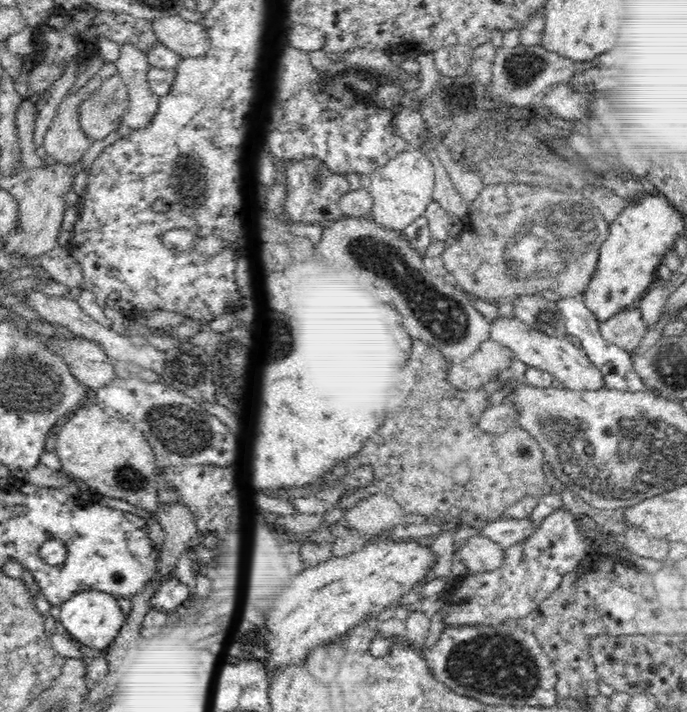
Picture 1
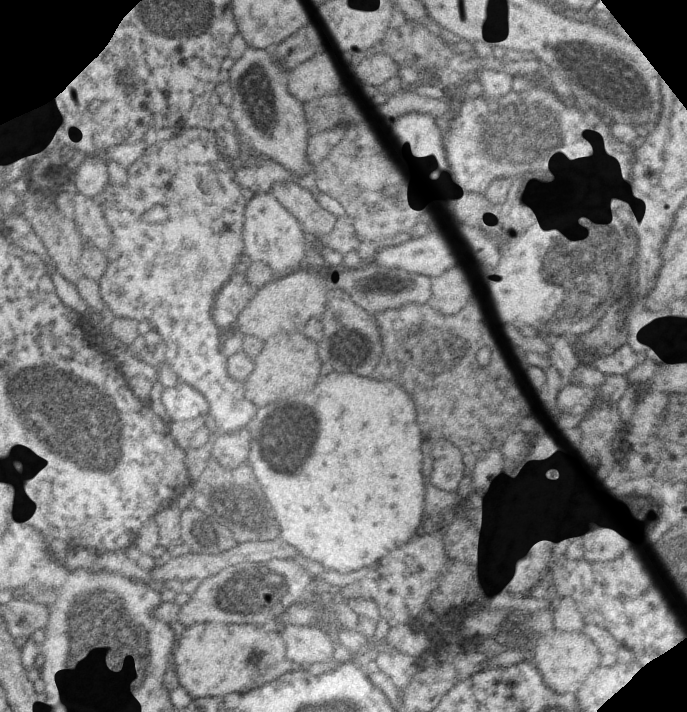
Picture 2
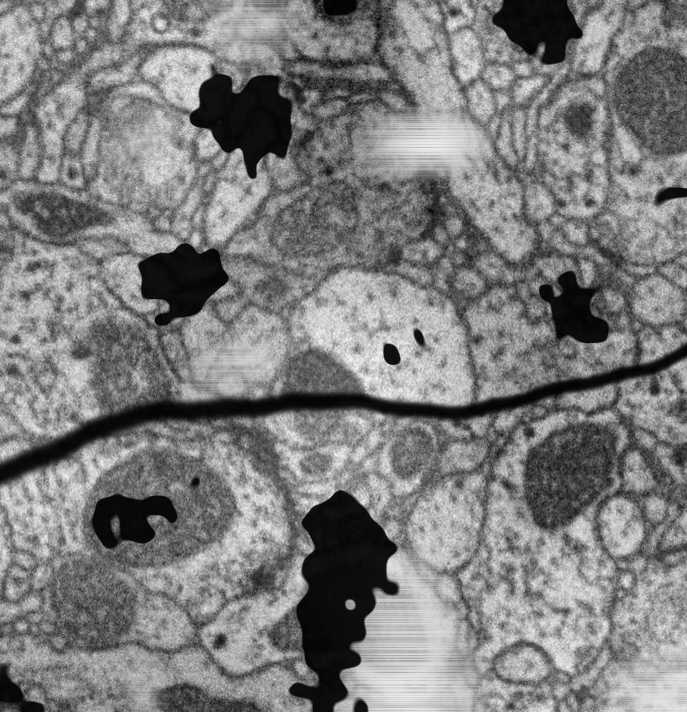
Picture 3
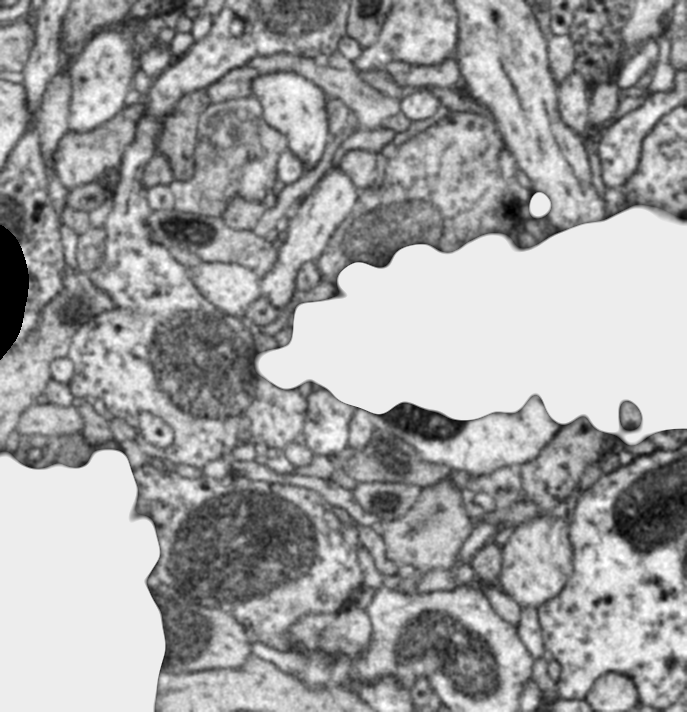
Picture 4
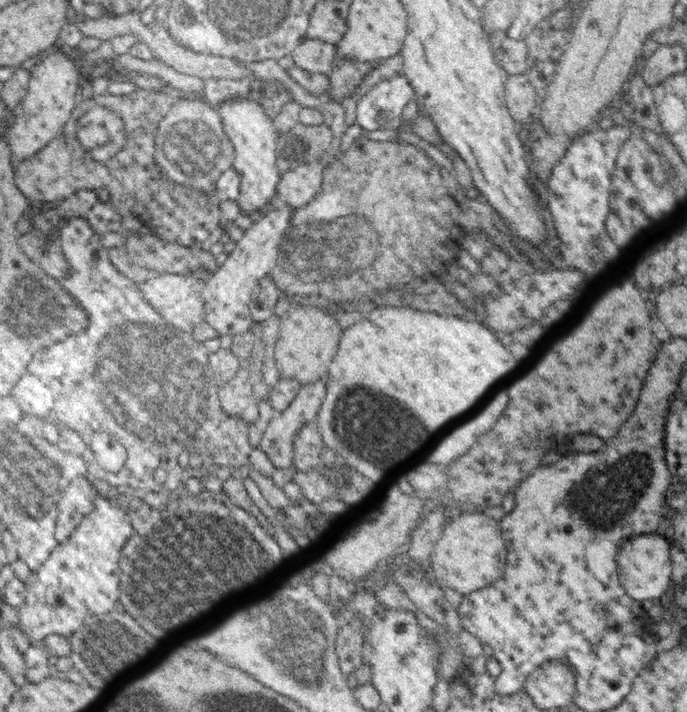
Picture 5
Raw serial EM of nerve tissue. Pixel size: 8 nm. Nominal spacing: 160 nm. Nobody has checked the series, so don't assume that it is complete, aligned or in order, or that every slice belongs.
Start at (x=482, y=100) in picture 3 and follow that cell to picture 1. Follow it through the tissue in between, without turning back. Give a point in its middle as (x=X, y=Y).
(x=480, y=555)

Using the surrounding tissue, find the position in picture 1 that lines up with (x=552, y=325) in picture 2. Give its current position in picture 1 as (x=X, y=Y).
(x=583, y=471)

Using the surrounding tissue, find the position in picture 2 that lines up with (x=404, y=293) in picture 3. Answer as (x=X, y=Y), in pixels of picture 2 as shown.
(x=412, y=461)

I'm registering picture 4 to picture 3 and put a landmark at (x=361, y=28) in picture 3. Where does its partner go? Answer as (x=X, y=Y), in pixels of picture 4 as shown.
(x=457, y=46)

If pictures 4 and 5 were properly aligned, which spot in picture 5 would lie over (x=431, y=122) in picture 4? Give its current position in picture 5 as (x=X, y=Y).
(x=382, y=136)

